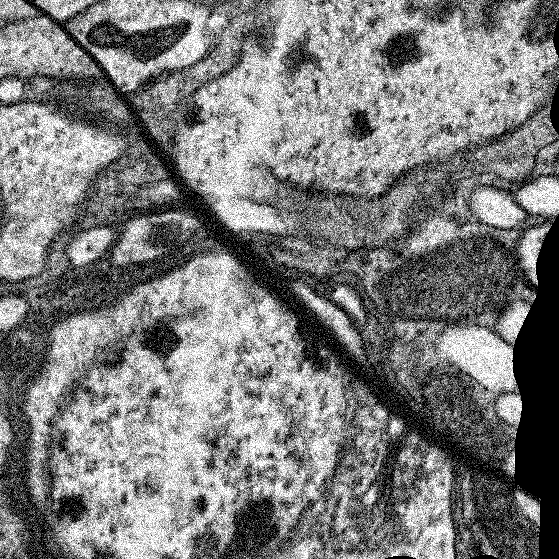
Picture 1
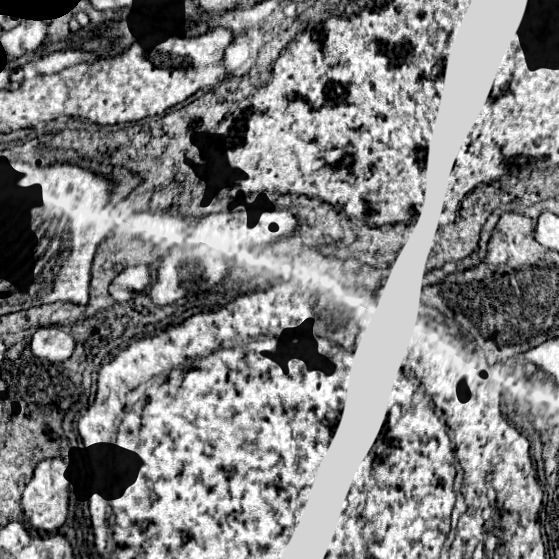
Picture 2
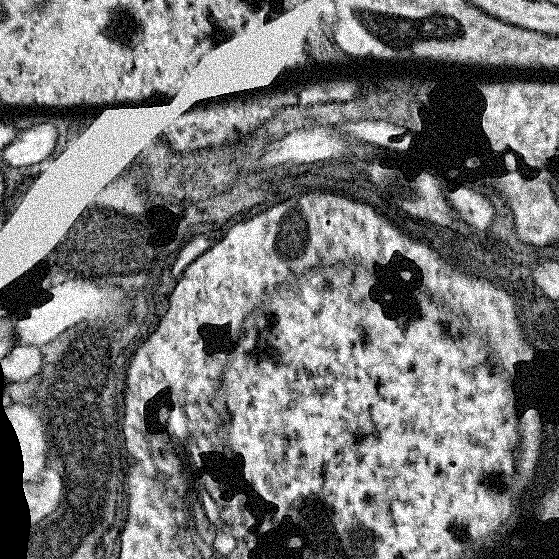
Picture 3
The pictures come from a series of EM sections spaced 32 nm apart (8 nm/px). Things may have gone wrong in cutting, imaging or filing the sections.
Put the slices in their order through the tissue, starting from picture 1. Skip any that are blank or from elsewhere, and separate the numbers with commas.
1, 3, 2

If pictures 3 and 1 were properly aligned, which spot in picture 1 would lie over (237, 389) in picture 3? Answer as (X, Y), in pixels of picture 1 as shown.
(335, 392)

